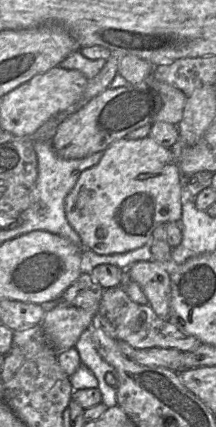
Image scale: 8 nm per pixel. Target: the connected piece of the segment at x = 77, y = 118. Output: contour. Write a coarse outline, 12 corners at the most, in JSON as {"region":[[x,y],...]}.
{"region":[[155,79],[107,88],[66,117],[56,154],[80,159],[156,122],[187,96]]}

